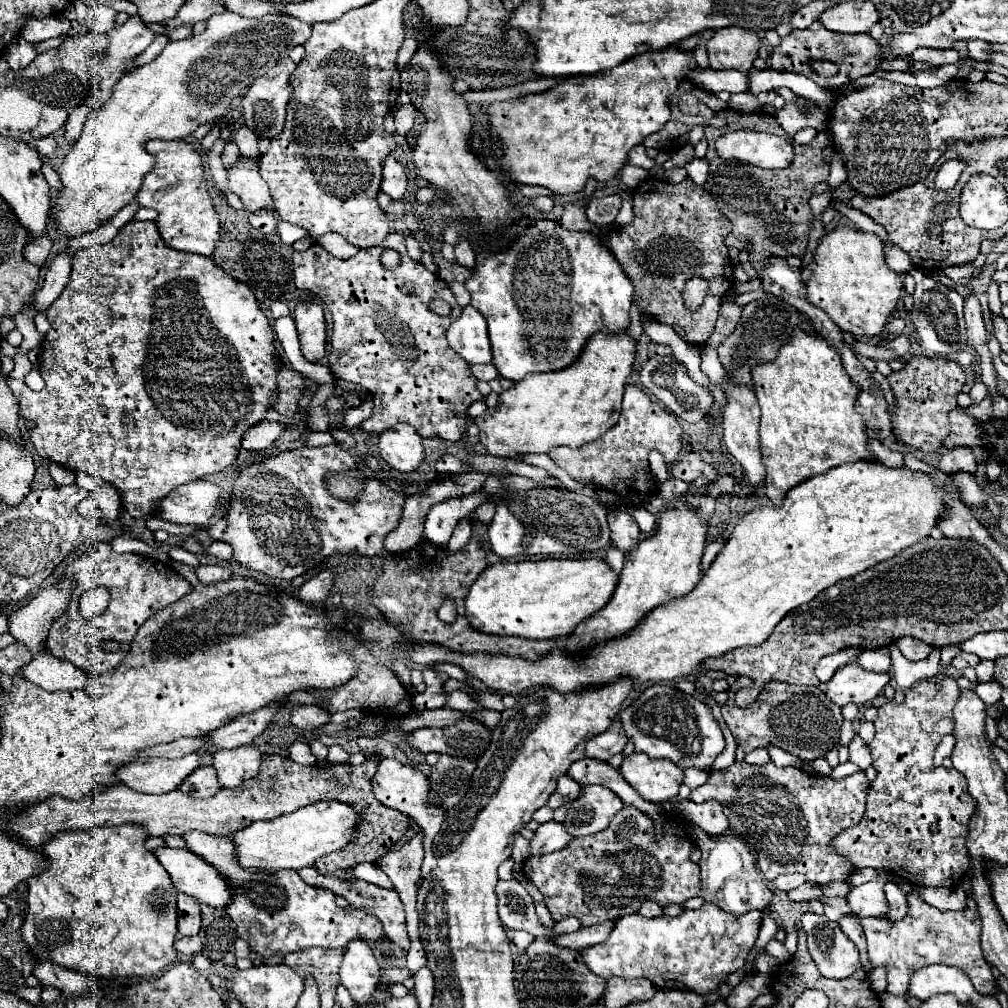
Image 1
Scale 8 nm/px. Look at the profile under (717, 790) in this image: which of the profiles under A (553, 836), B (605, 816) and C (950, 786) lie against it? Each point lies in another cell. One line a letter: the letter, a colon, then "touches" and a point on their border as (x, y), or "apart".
A: apart
B: apart
C: touches (846, 829)

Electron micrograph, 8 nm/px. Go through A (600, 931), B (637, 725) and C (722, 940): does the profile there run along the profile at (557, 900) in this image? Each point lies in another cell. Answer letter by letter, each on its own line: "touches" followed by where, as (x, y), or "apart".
A: touches (599, 923)
B: apart
C: touches (626, 915)

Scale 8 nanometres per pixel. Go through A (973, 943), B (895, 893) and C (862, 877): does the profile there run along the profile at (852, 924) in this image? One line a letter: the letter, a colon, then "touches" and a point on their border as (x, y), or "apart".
A: touches (866, 943)
B: apart
C: apart

